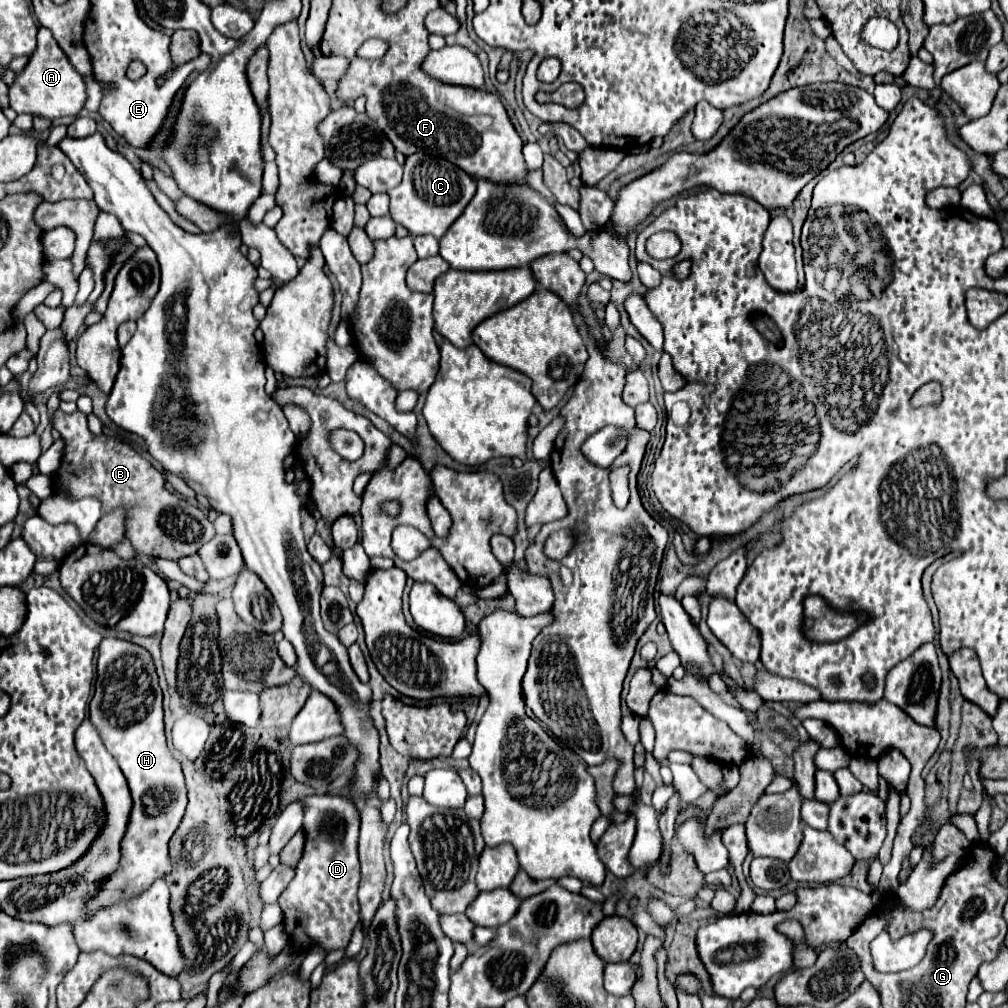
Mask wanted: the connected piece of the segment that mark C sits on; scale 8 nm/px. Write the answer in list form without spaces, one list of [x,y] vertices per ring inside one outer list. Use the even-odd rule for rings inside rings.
[[[422,152],[410,154],[404,164],[404,180],[400,186],[388,192],[390,216],[396,224],[402,224],[412,236],[432,234],[442,238],[452,222],[464,212],[466,204],[476,192],[476,180],[462,168],[454,166],[444,158],[434,158]]]

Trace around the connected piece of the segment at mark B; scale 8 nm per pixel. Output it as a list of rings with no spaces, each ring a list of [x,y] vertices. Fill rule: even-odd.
[[[58,408],[52,416],[52,426],[66,440],[62,466],[58,474],[52,476],[54,486],[66,488],[74,498],[100,498],[102,512],[108,512],[116,506],[128,508],[126,538],[138,552],[166,560],[180,560],[184,556],[196,554],[202,544],[214,538],[216,530],[200,508],[184,500],[182,512],[182,500],[164,490],[164,476],[134,448],[120,442],[118,438],[110,438],[106,434],[94,436],[88,430],[86,414],[80,410],[66,414]]]

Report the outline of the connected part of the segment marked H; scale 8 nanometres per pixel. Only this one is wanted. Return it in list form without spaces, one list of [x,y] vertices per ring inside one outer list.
[[[112,636],[102,640],[98,650],[98,676],[90,702],[90,720],[100,730],[106,750],[118,760],[128,780],[134,806],[126,834],[120,842],[120,864],[88,900],[84,910],[86,916],[142,894],[154,880],[166,878],[172,872],[168,842],[180,826],[188,804],[182,766],[166,746],[162,690],[148,650]]]

